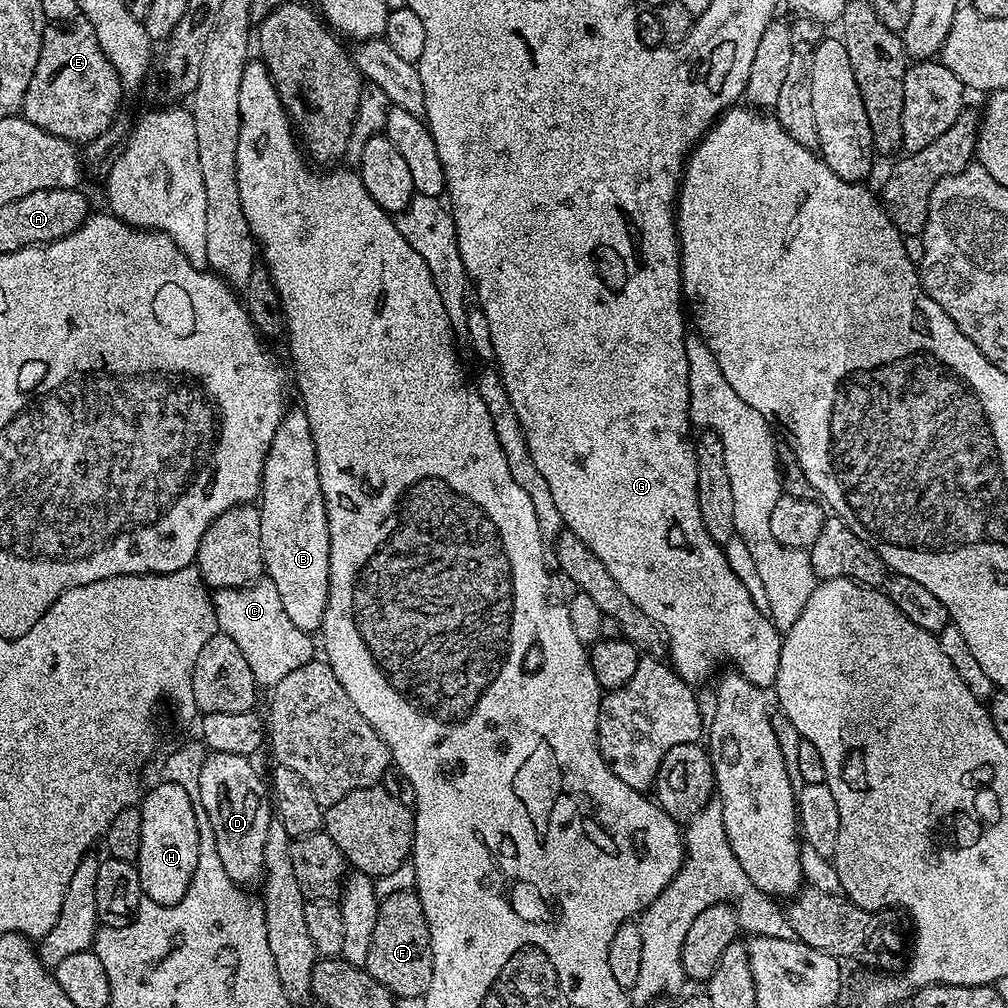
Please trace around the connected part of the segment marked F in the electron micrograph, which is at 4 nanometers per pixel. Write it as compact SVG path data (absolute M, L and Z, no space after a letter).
M415 891L392 892L381 899L378 918L374 922L374 938L370 941L370 954L366 954L364 967L371 976L378 978L378 982L382 982L382 986L386 986L386 990L392 992L393 997L423 996L428 991L432 977L432 947L426 914Z

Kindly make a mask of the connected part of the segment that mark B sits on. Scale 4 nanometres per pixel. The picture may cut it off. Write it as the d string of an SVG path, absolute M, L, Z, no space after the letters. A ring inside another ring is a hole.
M295 407L285 411L264 459L258 502L259 549L265 575L276 585L288 616L310 634L319 629L328 601L329 526L309 419L303 407Z

